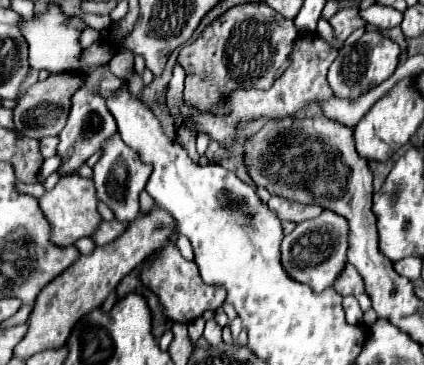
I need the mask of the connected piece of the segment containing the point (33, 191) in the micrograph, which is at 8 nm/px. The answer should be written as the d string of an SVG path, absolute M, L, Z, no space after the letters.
M17 181L17 190L21 191L21 193L27 193L37 199L39 199L44 193L45 189L43 184L36 183L36 184L26 184Z

